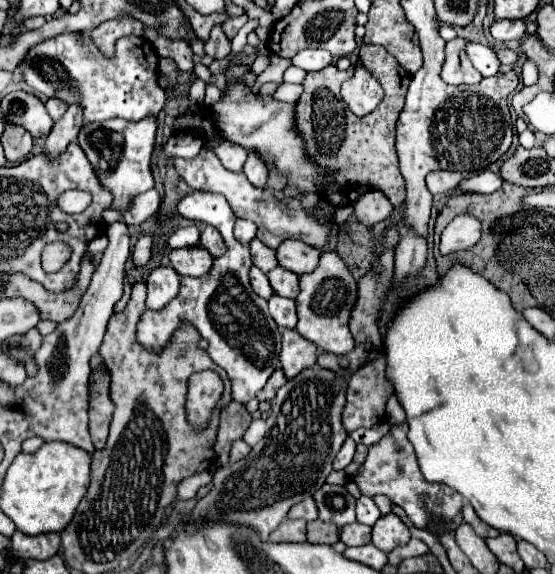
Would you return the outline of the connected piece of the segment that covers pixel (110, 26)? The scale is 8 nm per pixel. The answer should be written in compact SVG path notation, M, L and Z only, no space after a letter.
M123 16L123 18L113 18L113 20L107 20L95 28L89 30L89 36L93 40L93 44L107 56L107 58L113 58L115 54L115 42L123 36L141 36L141 28L143 24L139 20L131 20L129 16Z

